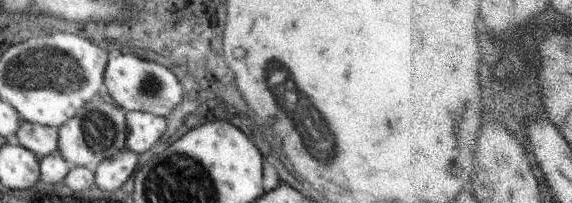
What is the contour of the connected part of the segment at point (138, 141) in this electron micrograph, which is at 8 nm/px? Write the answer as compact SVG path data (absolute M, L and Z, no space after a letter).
M127 111L125 126L127 126L125 148L139 155L157 144L157 140L165 135L167 130L165 118L149 112Z

